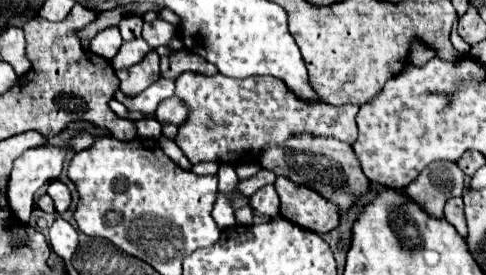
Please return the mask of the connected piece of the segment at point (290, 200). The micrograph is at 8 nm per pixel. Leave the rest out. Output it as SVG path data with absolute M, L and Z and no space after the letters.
M279 176L274 187L280 199L280 214L318 234L334 230L340 222L340 212L334 202L320 196L308 186L298 186L289 178Z

